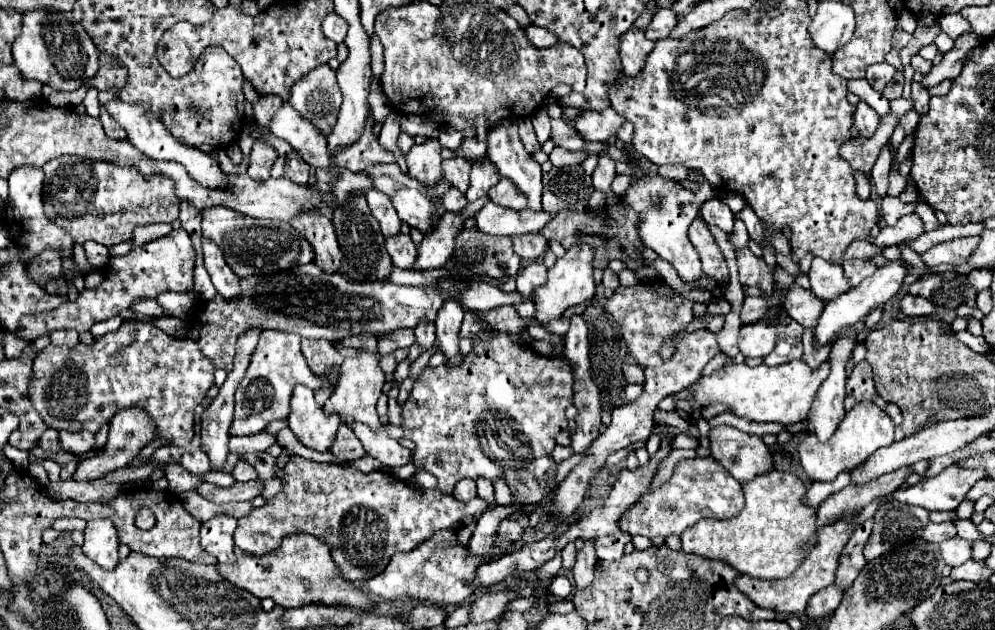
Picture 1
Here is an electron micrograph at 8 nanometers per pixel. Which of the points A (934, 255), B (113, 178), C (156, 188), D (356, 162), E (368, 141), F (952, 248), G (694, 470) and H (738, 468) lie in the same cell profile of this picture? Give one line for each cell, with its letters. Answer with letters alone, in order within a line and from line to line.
A F
B C
D E
G
H

